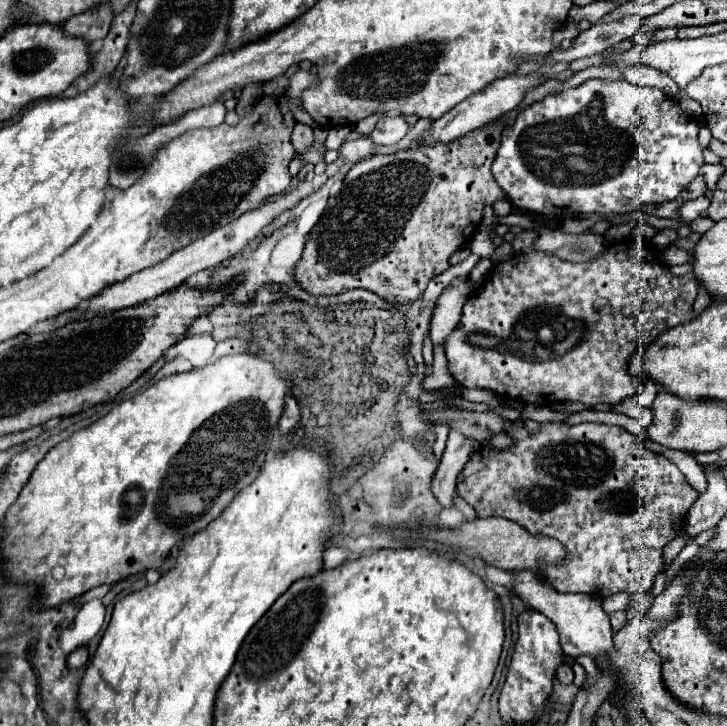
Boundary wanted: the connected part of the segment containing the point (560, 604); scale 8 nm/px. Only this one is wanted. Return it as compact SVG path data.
M514 572L514 584L512 590L534 610L542 612L546 618L550 618L560 634L560 646L564 654L572 658L580 656L592 656L596 662L608 662L614 652L614 642L612 642L612 630L610 630L610 620L608 614L600 606L600 598L590 596L590 594L560 594L554 588L548 588L540 582L538 574L532 572Z

